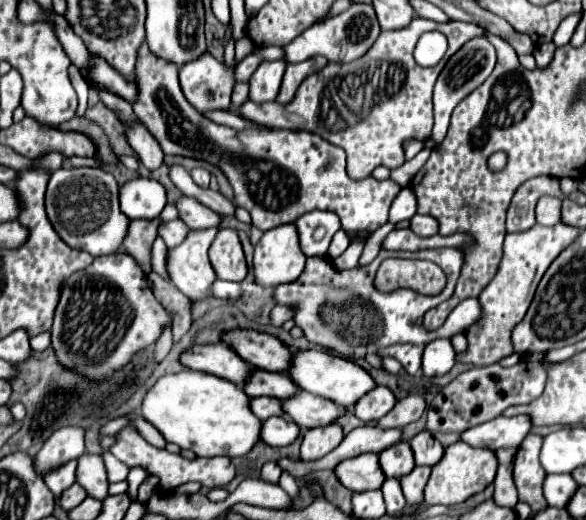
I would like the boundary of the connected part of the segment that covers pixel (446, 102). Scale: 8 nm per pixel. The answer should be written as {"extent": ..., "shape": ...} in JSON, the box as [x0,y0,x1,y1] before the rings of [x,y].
{"extent":[432,37,496,143],"shape":[[[476,37],[470,39],[464,47],[460,47],[446,63],[446,67],[442,69],[436,87],[434,87],[434,131],[432,131],[432,139],[436,143],[442,143],[450,125],[450,115],[454,111],[454,107],[466,97],[470,95],[480,83],[484,83],[490,73],[494,71],[496,65],[496,51],[492,47],[492,43],[486,37]]]}

